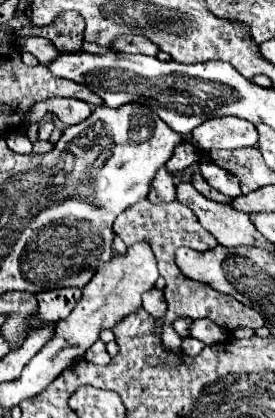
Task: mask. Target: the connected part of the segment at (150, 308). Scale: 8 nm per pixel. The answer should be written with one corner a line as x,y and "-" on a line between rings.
158,288
148,290
148,294
144,294
144,304
142,304
142,308
144,308
146,312
150,312
154,318
162,318
164,312
166,312
166,300
164,300
162,290
158,290

